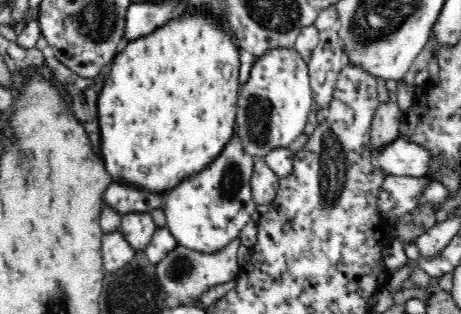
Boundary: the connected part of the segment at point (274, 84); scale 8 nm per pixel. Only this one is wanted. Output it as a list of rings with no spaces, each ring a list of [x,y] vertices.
[[[296,47],[271,48],[256,57],[247,82],[241,86],[236,110],[236,134],[248,153],[263,157],[274,147],[288,147],[300,136],[312,110],[309,78],[308,63]]]

